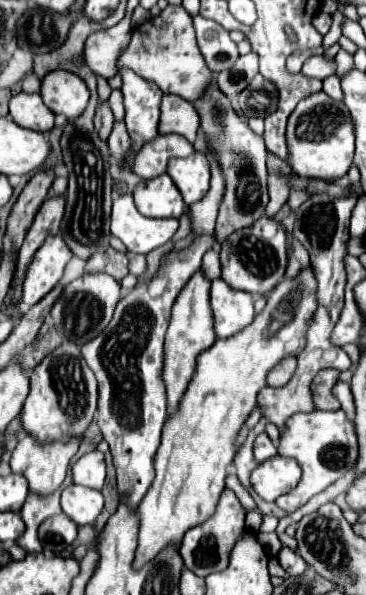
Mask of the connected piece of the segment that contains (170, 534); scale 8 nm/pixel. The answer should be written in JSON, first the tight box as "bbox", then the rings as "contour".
{"bbox":[133,269,317,567],"contour":[[[303,269],[297,279],[283,279],[267,297],[265,309],[255,317],[255,321],[237,335],[229,339],[217,339],[215,345],[199,355],[197,371],[181,399],[181,405],[173,417],[167,419],[163,427],[161,445],[155,455],[155,479],[145,493],[143,501],[137,507],[139,517],[139,547],[135,551],[135,563],[133,567],[143,567],[151,559],[155,559],[165,547],[169,545],[181,545],[181,539],[185,531],[205,523],[209,515],[213,515],[217,499],[221,491],[225,489],[225,477],[227,477],[227,465],[235,457],[233,439],[237,437],[239,429],[243,427],[245,419],[249,417],[251,409],[257,405],[257,393],[261,387],[265,387],[267,373],[271,367],[277,365],[283,357],[297,355],[305,347],[305,329],[309,323],[309,315],[317,309],[315,299],[315,277],[313,269]]]}

